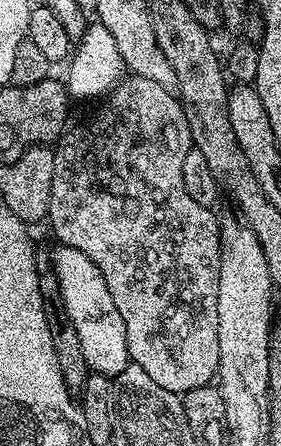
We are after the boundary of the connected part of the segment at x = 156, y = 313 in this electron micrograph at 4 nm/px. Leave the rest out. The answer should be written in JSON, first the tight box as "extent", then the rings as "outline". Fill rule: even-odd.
{"extent":[46,75,219,395],"outline":[[[134,75],[124,76],[123,80],[106,94],[103,106],[95,113],[91,125],[79,125],[68,128],[63,136],[59,138],[54,146],[55,158],[53,159],[53,187],[49,191],[49,211],[46,220],[51,221],[51,229],[55,232],[55,241],[61,245],[68,245],[77,251],[81,251],[81,255],[89,255],[89,259],[93,259],[93,263],[97,263],[97,267],[101,271],[101,275],[105,279],[105,287],[109,287],[109,295],[113,295],[113,303],[117,307],[117,311],[121,311],[121,319],[125,319],[125,339],[129,347],[129,355],[131,361],[141,367],[141,371],[145,371],[145,375],[149,375],[149,379],[153,379],[153,383],[157,383],[157,387],[165,387],[165,391],[173,391],[180,395],[193,391],[193,387],[201,387],[202,385],[212,384],[216,380],[219,371],[219,340],[217,339],[217,283],[219,282],[219,217],[211,214],[212,210],[208,206],[197,203],[197,199],[189,196],[189,191],[185,191],[185,175],[181,175],[181,167],[185,164],[185,155],[189,155],[189,151],[193,148],[191,144],[191,132],[189,131],[189,123],[185,119],[185,111],[183,105],[179,101],[178,96],[168,86],[161,81],[153,79],[145,79]]]}

